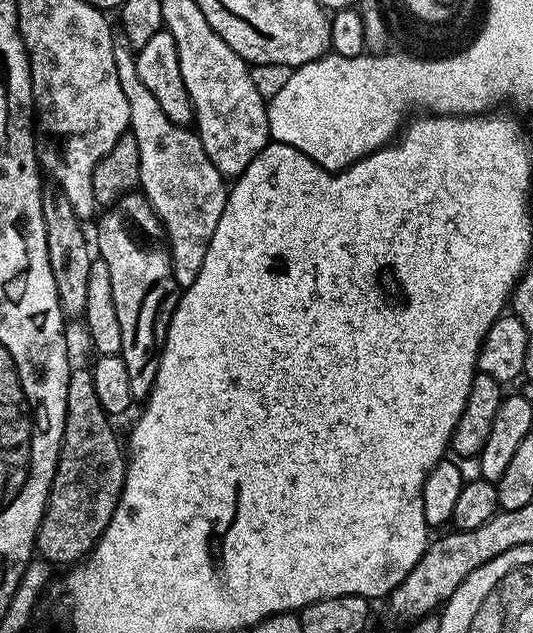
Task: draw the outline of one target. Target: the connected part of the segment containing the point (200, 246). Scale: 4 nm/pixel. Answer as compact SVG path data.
M117 43L114 47L114 63L118 67L118 83L122 83L122 91L130 103L130 132L134 139L138 139L138 159L140 160L140 184L145 197L154 207L161 225L164 227L164 236L168 238L168 250L172 260L174 279L181 290L188 289L194 279L198 279L198 271L202 271L202 259L206 259L206 247L210 247L210 239L214 235L214 227L218 227L218 219L222 219L222 211L226 207L229 186L226 178L210 163L206 151L200 142L200 134L189 128L188 125L179 125L162 111L158 99L146 88L146 83L138 79L136 53L131 45Z

